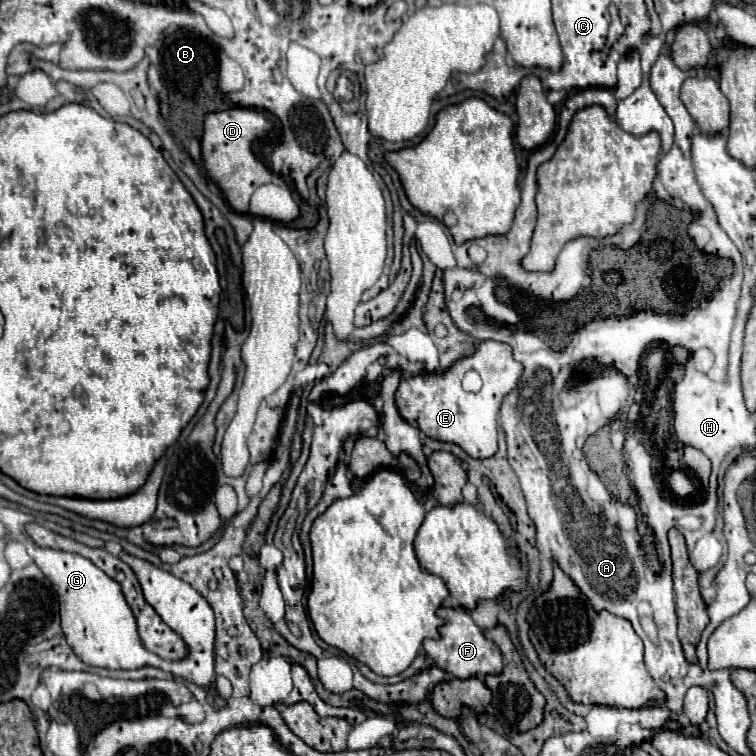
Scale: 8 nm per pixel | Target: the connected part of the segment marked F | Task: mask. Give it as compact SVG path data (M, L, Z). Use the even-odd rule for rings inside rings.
M441 606L437 610L437 615L444 620L444 625L440 627L440 639L424 641L424 651L442 671L446 671L458 679L498 675L502 671L500 649L484 637L482 629L474 623L474 619L470 617L468 611Z

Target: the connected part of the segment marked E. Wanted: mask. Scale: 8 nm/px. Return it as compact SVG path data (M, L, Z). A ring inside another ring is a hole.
M480 341L476 351L458 359L442 373L420 373L400 381L396 391L396 407L404 421L416 425L424 435L460 445L476 459L492 457L496 453L496 413L502 399L516 387L522 375L522 365L514 361L512 347L498 341ZM468 371L478 371L482 389L478 393L464 391L462 377Z

